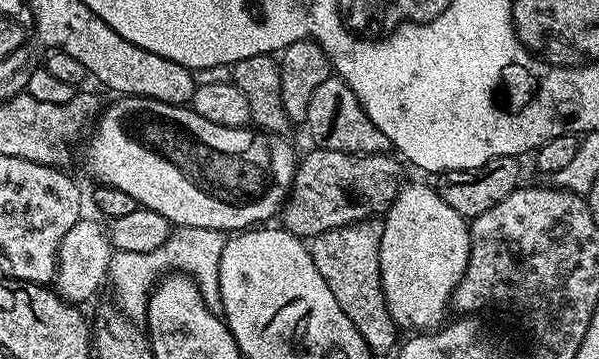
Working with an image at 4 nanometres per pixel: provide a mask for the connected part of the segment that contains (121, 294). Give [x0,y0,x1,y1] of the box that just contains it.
[107,226,226,320]

